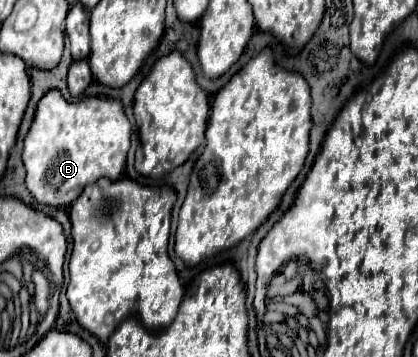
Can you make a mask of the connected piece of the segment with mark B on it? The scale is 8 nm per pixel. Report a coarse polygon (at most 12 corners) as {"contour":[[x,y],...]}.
{"contour":[[119,99],[37,103],[23,141],[29,193],[69,207],[123,175]]}

